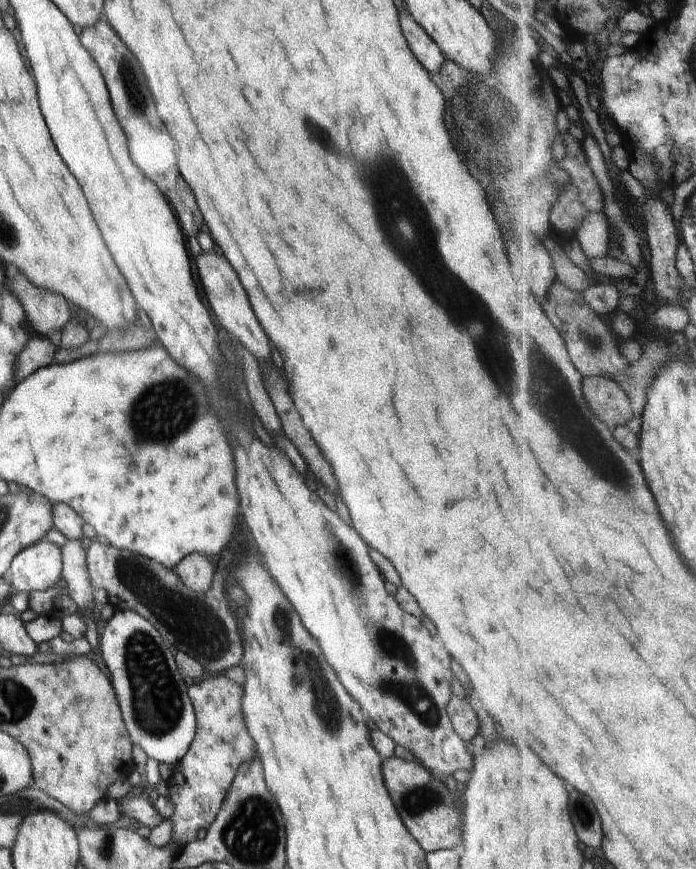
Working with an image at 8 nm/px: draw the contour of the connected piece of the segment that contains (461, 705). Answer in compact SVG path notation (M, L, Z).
M452 694L450 702L446 706L446 713L452 728L464 740L464 743L476 741L478 734L480 734L478 718L476 718L476 712L466 697L458 698Z

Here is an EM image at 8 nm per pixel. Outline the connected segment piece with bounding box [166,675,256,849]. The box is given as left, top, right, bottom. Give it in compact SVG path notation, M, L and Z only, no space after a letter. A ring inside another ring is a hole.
M207 675L202 683L194 683L187 688L187 694L192 702L192 707L196 720L196 733L188 753L181 762L175 765L174 773L167 780L169 790L168 798L174 806L174 814L170 816L172 822L172 838L170 844L174 842L179 849L186 844L196 841L200 829L208 830L215 822L218 812L226 794L238 774L240 764L250 762L256 754L256 744L252 744L252 738L246 732L244 718L240 712L240 698L242 698L242 688L232 684L224 676Z

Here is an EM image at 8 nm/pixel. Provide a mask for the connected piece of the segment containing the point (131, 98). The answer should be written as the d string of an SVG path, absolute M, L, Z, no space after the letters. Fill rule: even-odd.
M104 16L98 22L94 22L94 26L82 28L79 40L80 44L90 54L90 58L98 66L102 78L104 78L114 118L118 120L118 124L120 124L120 128L126 136L130 158L140 168L140 171L149 180L152 180L152 183L158 186L160 192L164 194L185 237L194 236L194 238L197 238L197 234L202 230L202 214L196 206L196 198L194 198L192 190L188 188L184 178L176 172L174 140L170 138L168 132L160 132L158 128L154 128L148 122L148 118L146 118L146 114L140 106L140 98L150 96L148 82L144 78L144 72L140 70L140 64L136 62L134 54L126 48L126 44L116 36L116 32L108 26Z

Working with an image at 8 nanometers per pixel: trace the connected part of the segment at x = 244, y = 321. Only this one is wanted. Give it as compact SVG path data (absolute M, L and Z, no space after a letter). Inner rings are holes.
M202 251L196 260L196 270L198 270L198 278L200 278L200 284L204 288L204 294L206 294L206 300L210 304L210 308L214 311L216 320L228 331L229 335L236 338L255 358L258 362L266 362L270 360L270 354L272 354L272 348L270 348L270 340L266 338L262 326L258 324L256 320L256 314L254 310L250 308L250 302L248 302L248 296L246 296L246 290L242 288L236 272L232 270L230 262L216 254L216 252L204 252Z

